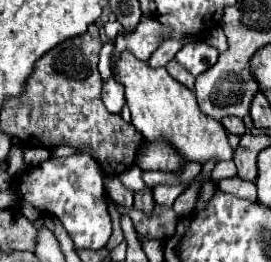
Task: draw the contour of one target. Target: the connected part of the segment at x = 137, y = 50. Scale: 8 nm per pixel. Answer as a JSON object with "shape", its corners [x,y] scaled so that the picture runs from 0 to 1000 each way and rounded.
{"shape":[[[528,61],[506,92],[506,107],[461,137],[461,130],[432,130],[424,145],[424,229],[432,229],[432,206],[446,206],[454,191],[476,191],[498,221],[520,221],[520,229],[542,229],[557,214],[557,198],[601,160],[601,145],[616,137],[624,122],[587,99],[565,69],[550,61]]]}

